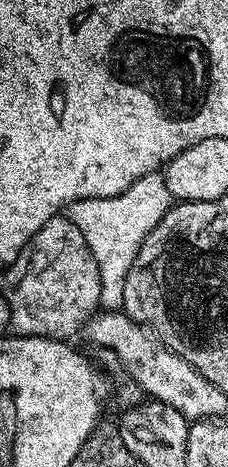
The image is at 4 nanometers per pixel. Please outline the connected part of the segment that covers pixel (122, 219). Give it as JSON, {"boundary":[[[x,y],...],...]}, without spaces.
{"boundary":[[[159,170],[140,177],[132,182],[127,188],[112,198],[82,198],[78,202],[69,204],[68,218],[74,221],[90,251],[94,254],[95,264],[99,269],[99,301],[100,307],[105,311],[119,311],[124,306],[126,277],[129,276],[130,265],[137,257],[138,249],[142,241],[153,231],[154,226],[162,219],[174,205],[174,198],[168,191],[163,174]]]}

